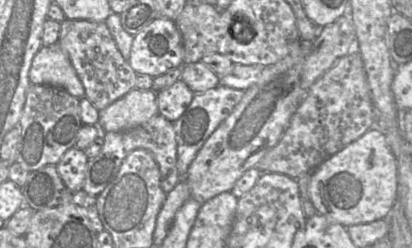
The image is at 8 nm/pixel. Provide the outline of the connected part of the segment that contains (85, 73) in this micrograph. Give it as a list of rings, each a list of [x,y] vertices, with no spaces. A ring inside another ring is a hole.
[[[65,18],[61,22],[58,44],[73,65],[84,87],[85,97],[98,111],[105,109],[108,105],[135,88],[137,73],[123,58],[105,22],[70,20]]]

